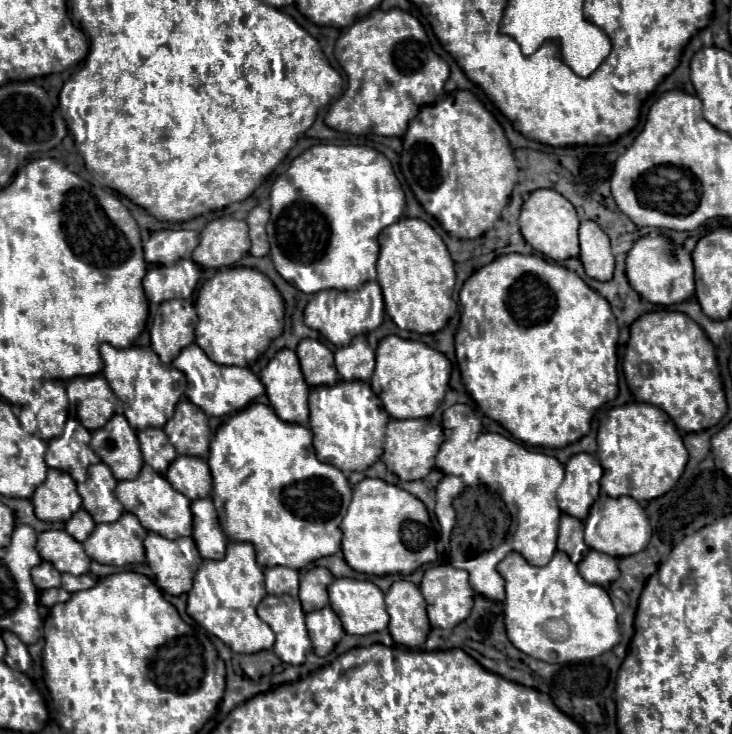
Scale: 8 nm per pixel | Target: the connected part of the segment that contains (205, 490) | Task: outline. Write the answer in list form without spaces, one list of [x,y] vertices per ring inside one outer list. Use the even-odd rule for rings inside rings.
[[[180,455],[168,467],[166,479],[172,483],[172,487],[176,487],[176,491],[180,491],[182,495],[186,495],[190,501],[208,497],[210,491],[212,491],[210,467],[200,457]]]

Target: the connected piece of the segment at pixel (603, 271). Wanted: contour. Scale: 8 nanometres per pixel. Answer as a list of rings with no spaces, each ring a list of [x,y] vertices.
[[[594,221],[580,223],[580,261],[584,263],[586,275],[596,281],[610,281],[614,275],[614,255],[610,249],[610,239]]]

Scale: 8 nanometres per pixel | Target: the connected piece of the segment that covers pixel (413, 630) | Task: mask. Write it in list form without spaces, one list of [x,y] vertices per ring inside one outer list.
[[[396,581],[386,593],[386,609],[390,613],[388,631],[398,645],[420,647],[430,633],[426,603],[420,589],[410,581]]]

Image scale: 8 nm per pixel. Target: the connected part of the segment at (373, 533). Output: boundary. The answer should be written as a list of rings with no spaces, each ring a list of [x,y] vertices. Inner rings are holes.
[[[364,479],[354,487],[342,529],[346,563],[364,575],[410,575],[420,565],[436,559],[436,544],[426,541],[430,515],[420,499],[382,479]]]

